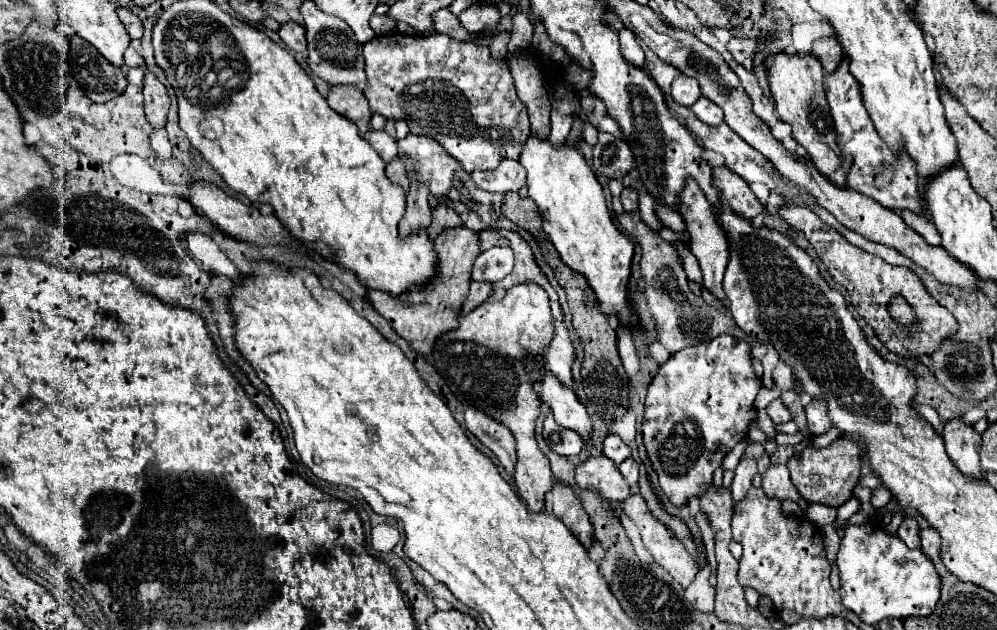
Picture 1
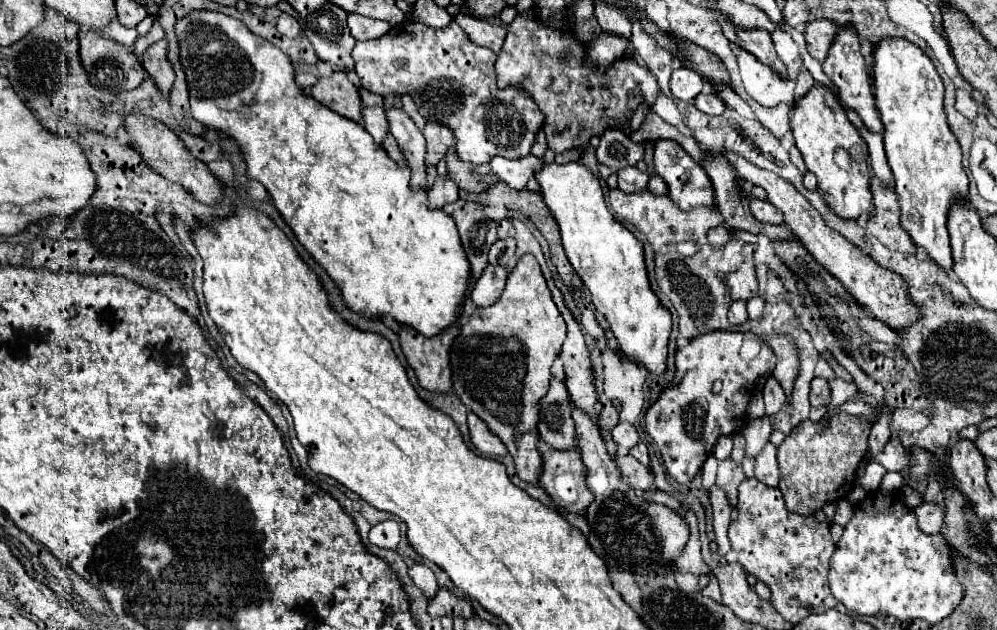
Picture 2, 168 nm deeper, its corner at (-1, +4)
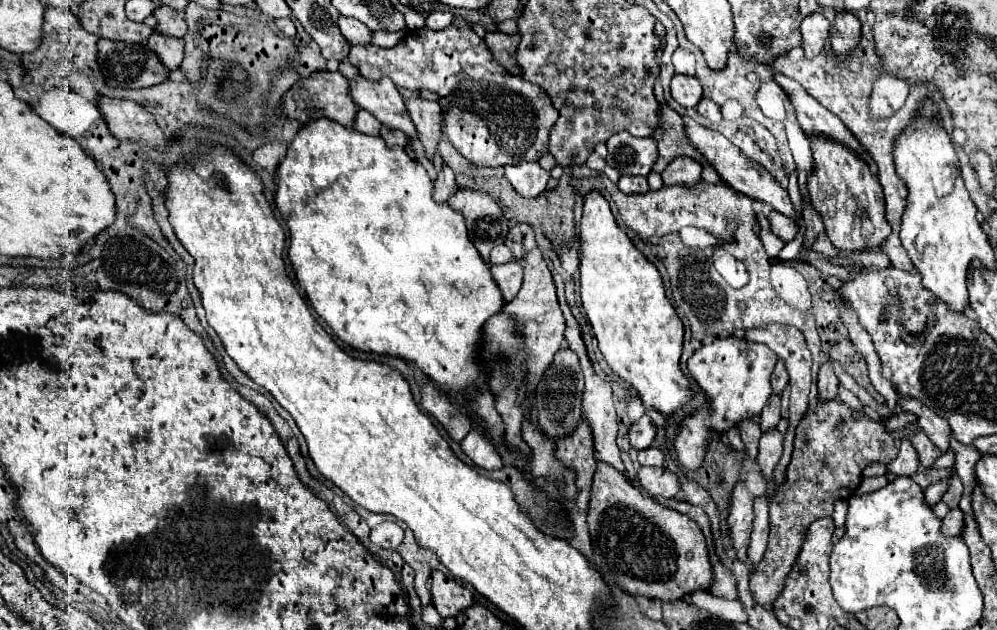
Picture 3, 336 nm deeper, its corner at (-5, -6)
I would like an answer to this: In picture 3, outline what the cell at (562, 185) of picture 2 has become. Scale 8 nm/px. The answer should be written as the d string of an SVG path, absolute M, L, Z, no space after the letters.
M597 190L585 196L579 240L583 252L581 302L605 362L639 394L647 410L673 416L691 400L693 392L679 368L683 322L665 296L661 274L617 226L609 202Z

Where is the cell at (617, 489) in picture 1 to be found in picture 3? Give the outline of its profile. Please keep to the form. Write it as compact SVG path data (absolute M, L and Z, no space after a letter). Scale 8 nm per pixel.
M641 468L639 482L641 482L641 488L653 496L675 498L681 492L681 484L677 476L667 468Z

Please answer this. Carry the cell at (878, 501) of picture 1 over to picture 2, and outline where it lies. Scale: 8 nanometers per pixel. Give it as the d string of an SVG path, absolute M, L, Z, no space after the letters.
M889 472L889 474L883 476L881 486L879 486L879 492L883 492L883 494L885 494L885 492L891 494L891 492L899 490L903 484L905 484L905 480L903 480L903 476L901 476L899 472Z

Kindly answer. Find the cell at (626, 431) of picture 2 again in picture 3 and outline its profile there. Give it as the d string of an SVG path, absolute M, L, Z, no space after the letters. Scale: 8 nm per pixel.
M641 416L629 430L629 442L631 446L635 446L637 450L645 450L653 444L655 438L655 424L651 422L649 416Z

